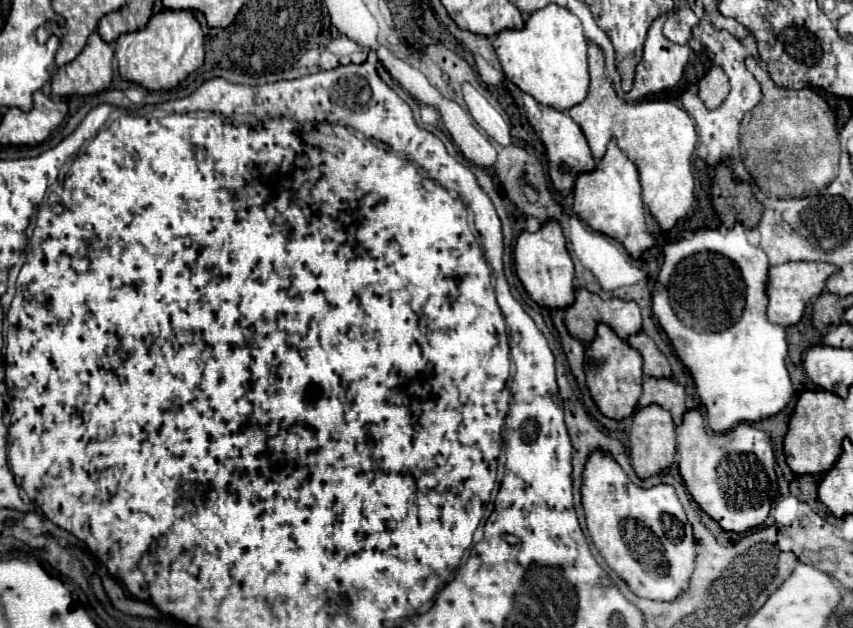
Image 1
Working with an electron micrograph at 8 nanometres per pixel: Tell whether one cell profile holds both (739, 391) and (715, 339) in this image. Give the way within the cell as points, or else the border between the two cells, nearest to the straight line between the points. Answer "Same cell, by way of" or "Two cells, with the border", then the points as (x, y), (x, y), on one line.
Same cell, by way of (717, 367)

